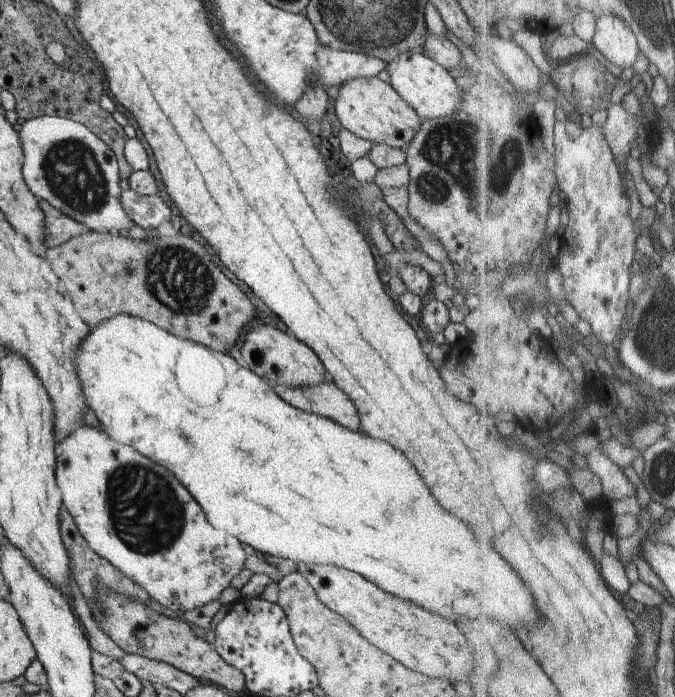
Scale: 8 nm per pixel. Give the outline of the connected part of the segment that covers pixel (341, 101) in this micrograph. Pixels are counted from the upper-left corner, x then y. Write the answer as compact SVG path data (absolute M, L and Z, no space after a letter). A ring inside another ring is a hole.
M378 77L354 78L344 82L334 91L334 110L343 128L373 143L386 144L390 148L404 148L412 142L420 128L421 118L400 98L390 83Z

